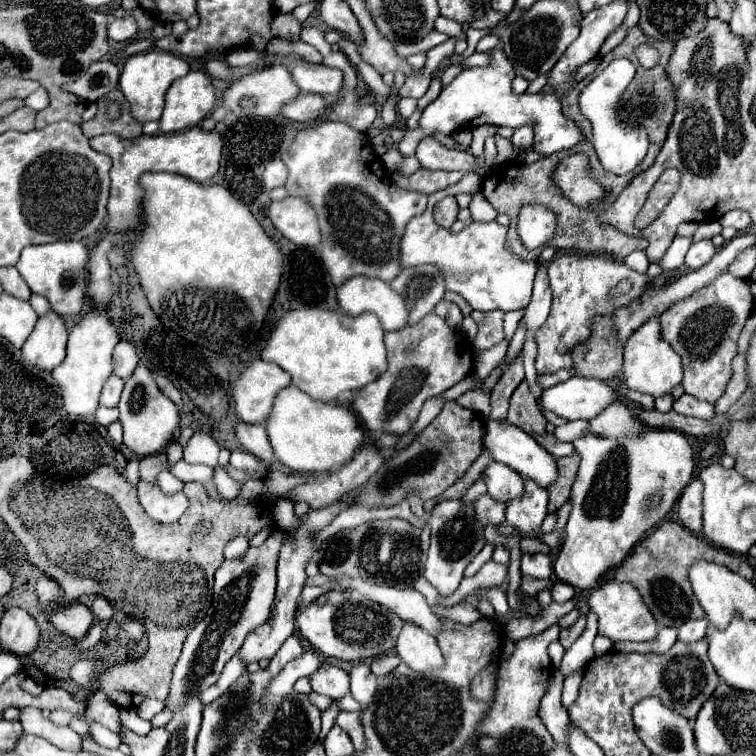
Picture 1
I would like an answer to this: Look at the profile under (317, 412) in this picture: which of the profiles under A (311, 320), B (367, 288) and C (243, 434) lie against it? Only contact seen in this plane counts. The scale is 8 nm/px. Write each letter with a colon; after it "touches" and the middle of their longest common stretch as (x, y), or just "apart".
A: touches (311, 396)
B: apart
C: touches (270, 442)

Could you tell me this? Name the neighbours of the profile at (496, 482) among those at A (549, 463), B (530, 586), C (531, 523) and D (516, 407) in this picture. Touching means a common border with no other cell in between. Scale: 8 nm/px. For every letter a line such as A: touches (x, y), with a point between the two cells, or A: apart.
A: touches (511, 468)
B: apart
C: touches (523, 493)
D: apart

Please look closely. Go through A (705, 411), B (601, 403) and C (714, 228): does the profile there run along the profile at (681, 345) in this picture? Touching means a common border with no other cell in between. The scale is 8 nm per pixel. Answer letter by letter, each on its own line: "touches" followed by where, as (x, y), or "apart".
A: touches (698, 398)
B: apart
C: apart

